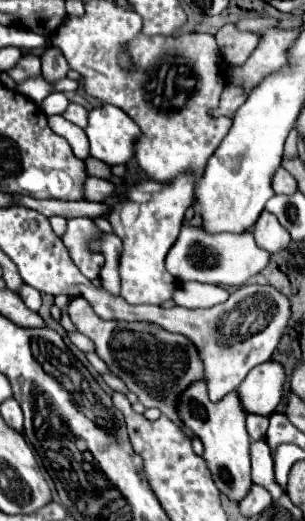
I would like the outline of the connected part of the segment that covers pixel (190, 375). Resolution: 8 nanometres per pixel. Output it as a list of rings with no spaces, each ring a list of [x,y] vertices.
[[[72,298],[70,306],[68,306],[68,314],[74,322],[74,326],[78,328],[78,332],[82,332],[84,336],[88,336],[94,344],[96,344],[96,352],[98,356],[110,366],[110,370],[126,382],[126,386],[130,388],[130,392],[134,392],[138,396],[138,400],[146,406],[146,408],[160,408],[162,414],[166,414],[170,420],[174,420],[178,426],[182,426],[182,430],[186,430],[186,434],[190,434],[190,438],[194,436],[194,432],[190,432],[174,414],[174,398],[178,398],[180,390],[186,388],[190,382],[196,382],[204,372],[204,362],[200,358],[198,348],[192,344],[190,338],[186,338],[184,334],[174,334],[164,330],[158,324],[152,322],[124,322],[124,320],[102,320],[94,314],[94,310],[90,308],[90,304],[84,298]]]

